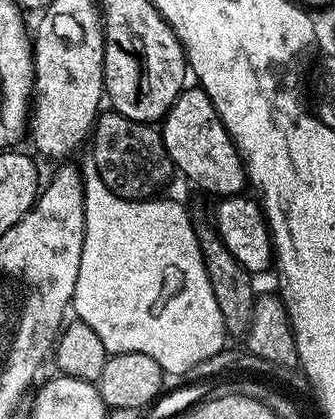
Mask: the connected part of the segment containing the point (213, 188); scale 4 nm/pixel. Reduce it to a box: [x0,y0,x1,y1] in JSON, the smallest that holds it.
[162,88,246,196]

